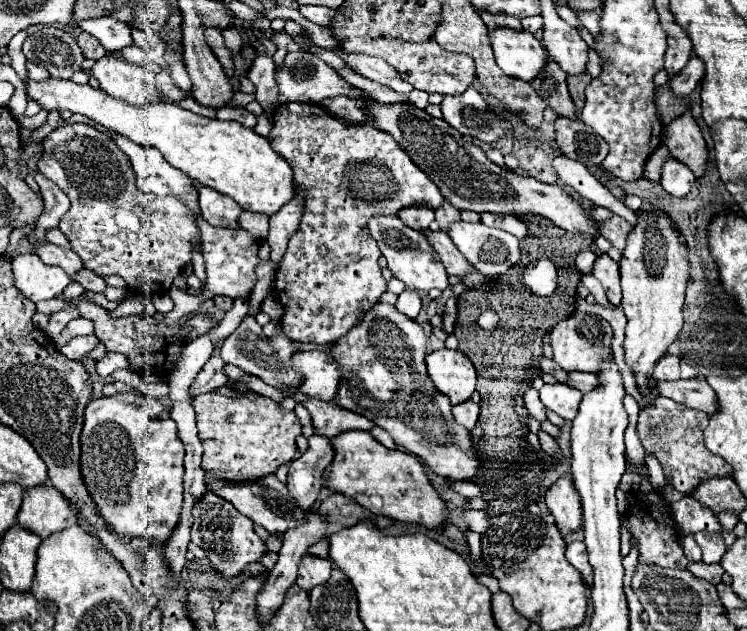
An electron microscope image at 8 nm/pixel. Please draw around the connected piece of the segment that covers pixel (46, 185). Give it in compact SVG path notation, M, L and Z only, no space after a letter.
M36 170L34 180L40 186L40 194L42 194L42 200L44 200L44 210L42 210L38 222L36 222L36 230L28 236L32 244L44 242L46 230L48 228L56 228L58 222L60 222L60 218L70 208L70 200L64 196L64 192L56 184L52 184L52 180L48 180L42 172Z

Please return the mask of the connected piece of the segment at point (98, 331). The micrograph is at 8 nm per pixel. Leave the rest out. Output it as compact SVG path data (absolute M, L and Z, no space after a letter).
M84 296L72 298L70 302L80 310L80 316L82 318L88 318L94 324L94 334L100 338L102 344L106 344L106 350L124 354L128 358L128 368L132 372L138 372L138 374L150 372L150 374L168 378L168 374L176 368L176 362L180 360L182 348L188 342L192 342L196 338L212 332L218 326L218 322L210 314L206 314L206 312L198 312L198 314L190 316L180 328L174 330L174 328L168 328L164 322L156 322L150 316L112 318L106 308L94 304L92 300L86 300Z

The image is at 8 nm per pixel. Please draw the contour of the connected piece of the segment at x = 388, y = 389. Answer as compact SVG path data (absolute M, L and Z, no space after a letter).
M376 304L376 308L372 308L372 312L368 312L368 316L364 316L364 320L352 328L348 336L344 336L344 340L338 340L332 346L332 356L342 372L342 382L334 402L384 428L394 438L398 448L420 458L434 474L452 482L474 482L480 476L480 454L470 440L470 432L456 424L450 410L450 400L440 396L428 380L428 372L424 370L426 342L428 338L418 322L406 318L390 304Z

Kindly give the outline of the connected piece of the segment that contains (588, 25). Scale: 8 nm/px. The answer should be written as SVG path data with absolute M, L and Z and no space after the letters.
M586 12L586 14L578 14L580 22L584 24L584 28L594 36L594 40L600 38L602 34L602 28L600 28L600 12Z

